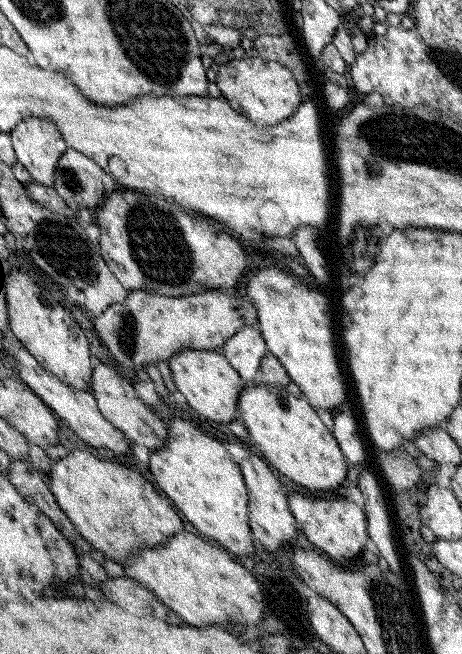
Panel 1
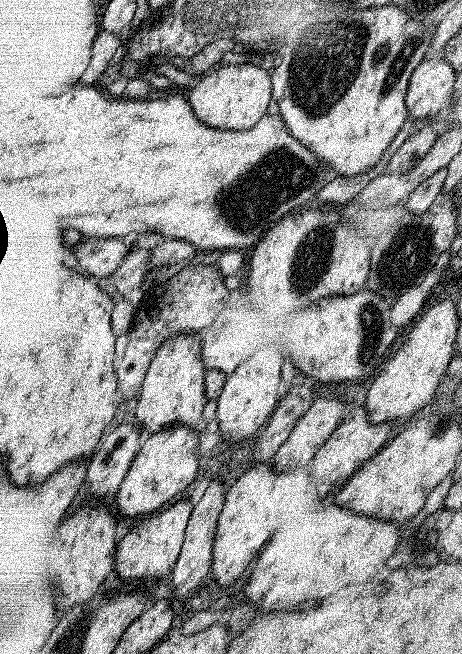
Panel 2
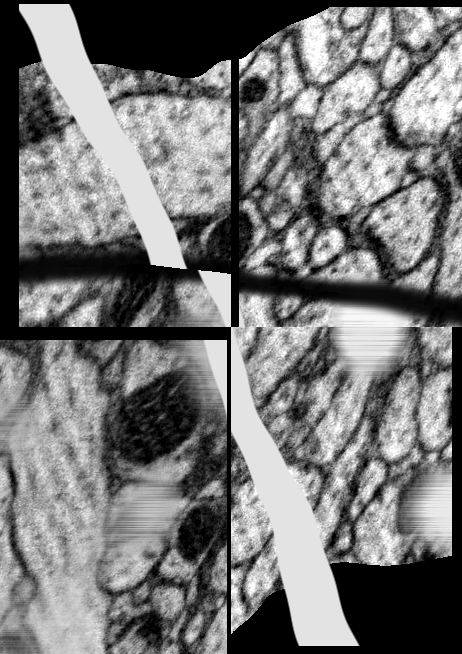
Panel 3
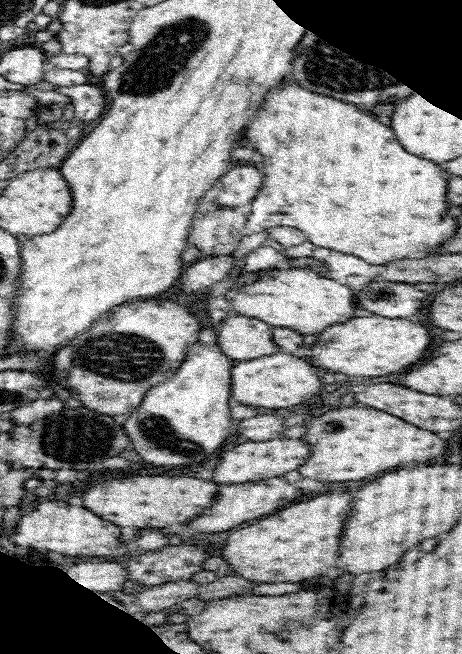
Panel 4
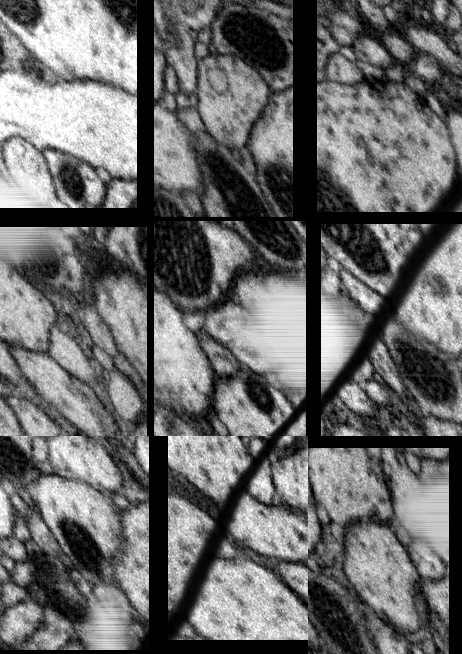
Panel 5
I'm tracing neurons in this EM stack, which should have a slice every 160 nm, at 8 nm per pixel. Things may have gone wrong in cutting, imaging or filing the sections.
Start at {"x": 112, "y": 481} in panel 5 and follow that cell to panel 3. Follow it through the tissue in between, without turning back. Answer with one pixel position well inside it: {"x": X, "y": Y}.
{"x": 397, "y": 431}

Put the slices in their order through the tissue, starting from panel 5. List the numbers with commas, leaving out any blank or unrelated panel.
5, 3, 1, 4, 2

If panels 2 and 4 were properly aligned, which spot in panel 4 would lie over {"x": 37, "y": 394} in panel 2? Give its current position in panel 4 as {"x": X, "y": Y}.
{"x": 389, "y": 198}

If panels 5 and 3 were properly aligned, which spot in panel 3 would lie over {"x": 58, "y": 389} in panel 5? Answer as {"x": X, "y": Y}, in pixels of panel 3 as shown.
{"x": 333, "y": 448}

